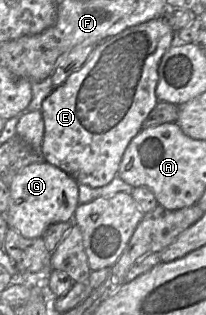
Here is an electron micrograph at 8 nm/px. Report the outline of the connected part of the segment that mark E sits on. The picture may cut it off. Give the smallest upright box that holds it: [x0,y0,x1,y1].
[42,16,175,188]

